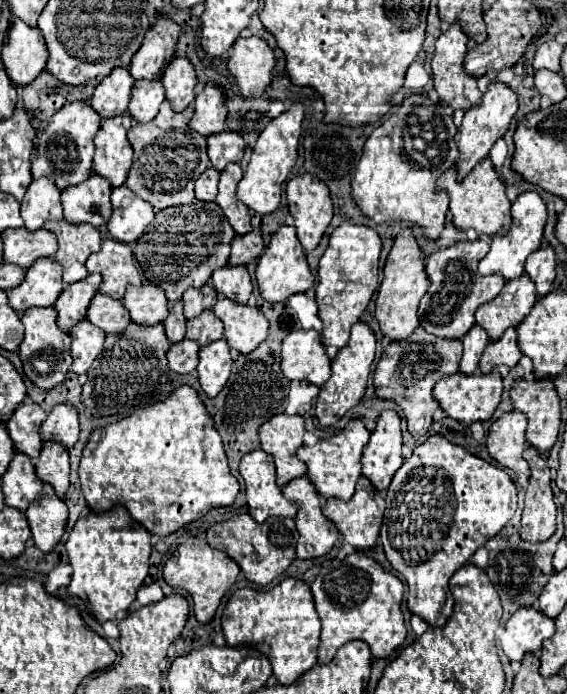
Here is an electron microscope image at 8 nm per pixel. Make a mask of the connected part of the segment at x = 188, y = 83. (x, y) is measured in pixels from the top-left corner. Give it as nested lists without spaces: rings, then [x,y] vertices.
[[[175,57],[167,65],[161,83],[165,85],[167,101],[171,101],[171,107],[175,111],[183,111],[189,103],[195,101],[197,73],[187,57]]]

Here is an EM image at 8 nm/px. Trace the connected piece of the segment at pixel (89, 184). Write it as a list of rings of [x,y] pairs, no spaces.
[[[91,173],[87,181],[63,191],[63,215],[71,223],[91,223],[93,227],[101,227],[111,217],[109,195],[111,183],[99,173]]]

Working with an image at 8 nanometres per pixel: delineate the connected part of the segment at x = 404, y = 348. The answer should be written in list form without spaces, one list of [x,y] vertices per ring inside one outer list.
[[[417,327],[407,339],[391,341],[383,351],[377,367],[375,367],[375,389],[383,399],[397,401],[407,417],[409,433],[413,437],[421,437],[433,425],[433,413],[439,403],[433,397],[433,385],[443,373],[459,371],[459,361],[463,353],[463,343],[459,339],[443,339],[427,333],[423,327]]]

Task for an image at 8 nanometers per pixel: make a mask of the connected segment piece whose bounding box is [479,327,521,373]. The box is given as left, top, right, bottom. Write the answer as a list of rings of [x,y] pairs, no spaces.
[[[509,327],[497,341],[487,343],[479,361],[479,369],[481,373],[489,373],[497,365],[513,367],[519,359],[521,359],[521,351],[517,345],[517,331],[515,327]]]

